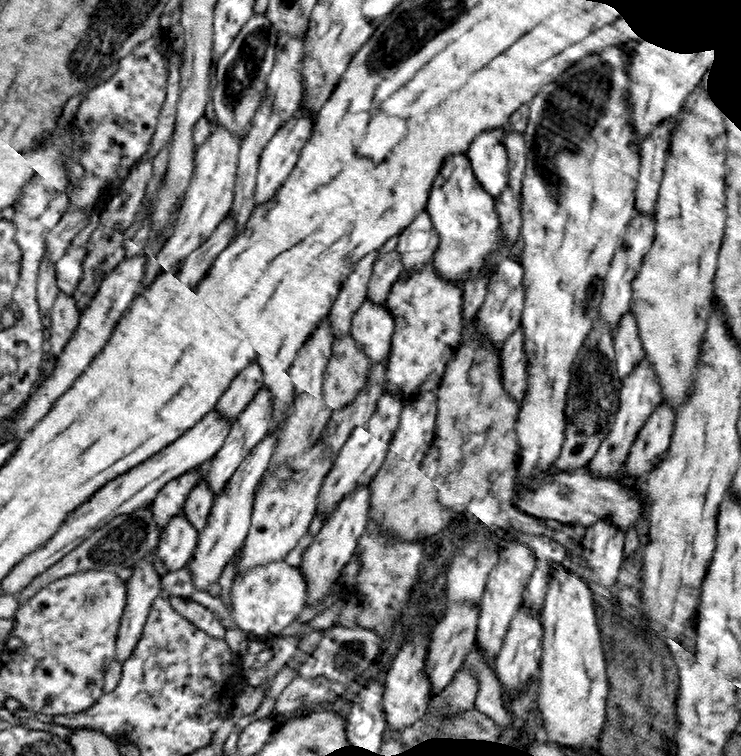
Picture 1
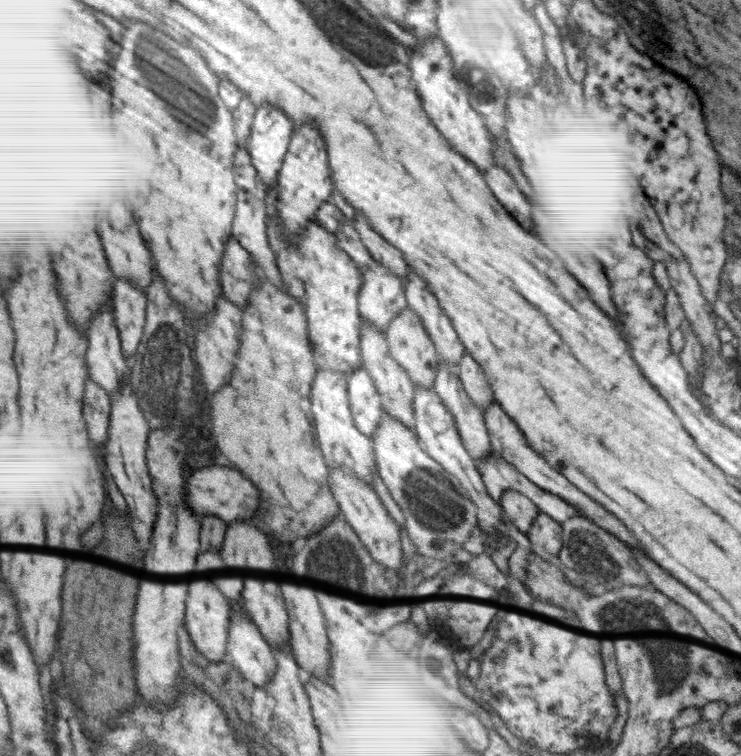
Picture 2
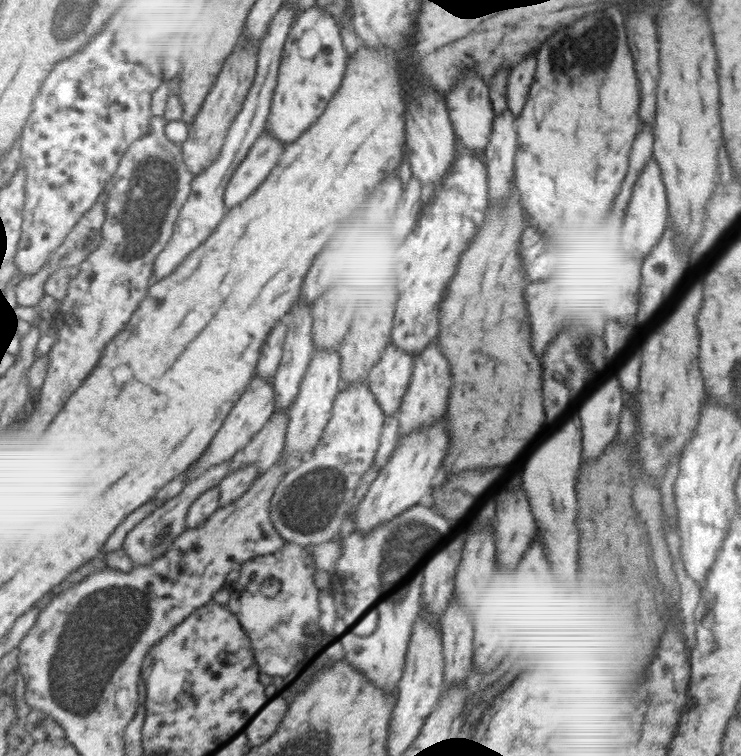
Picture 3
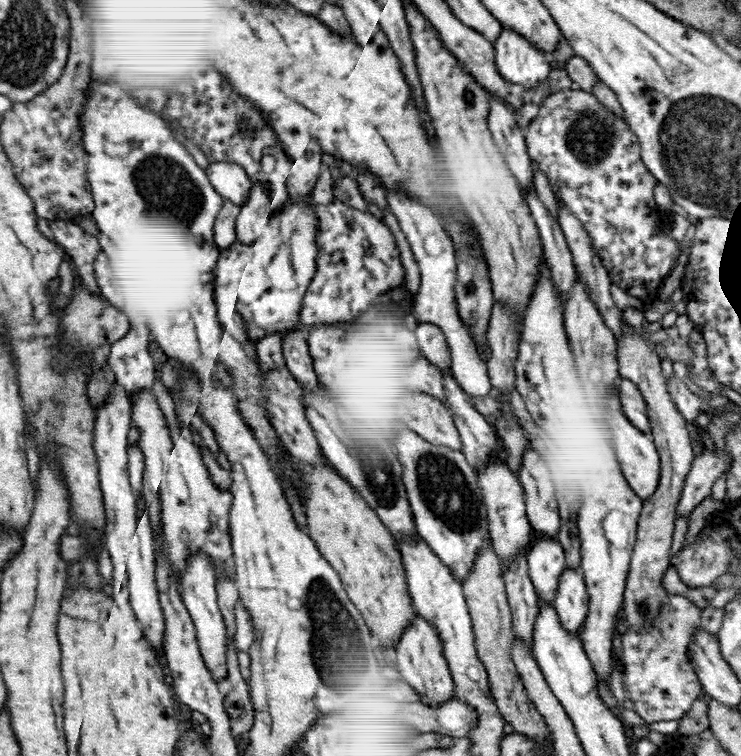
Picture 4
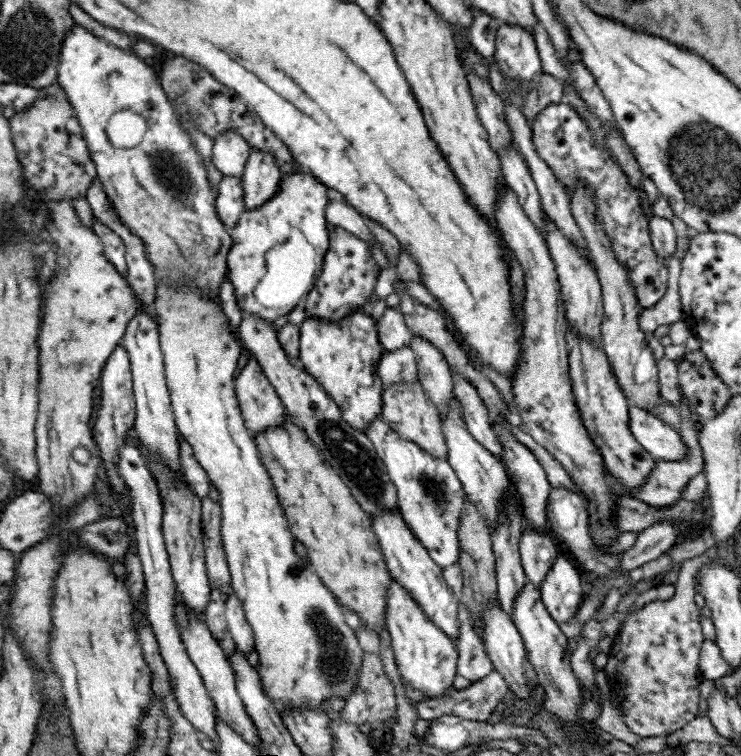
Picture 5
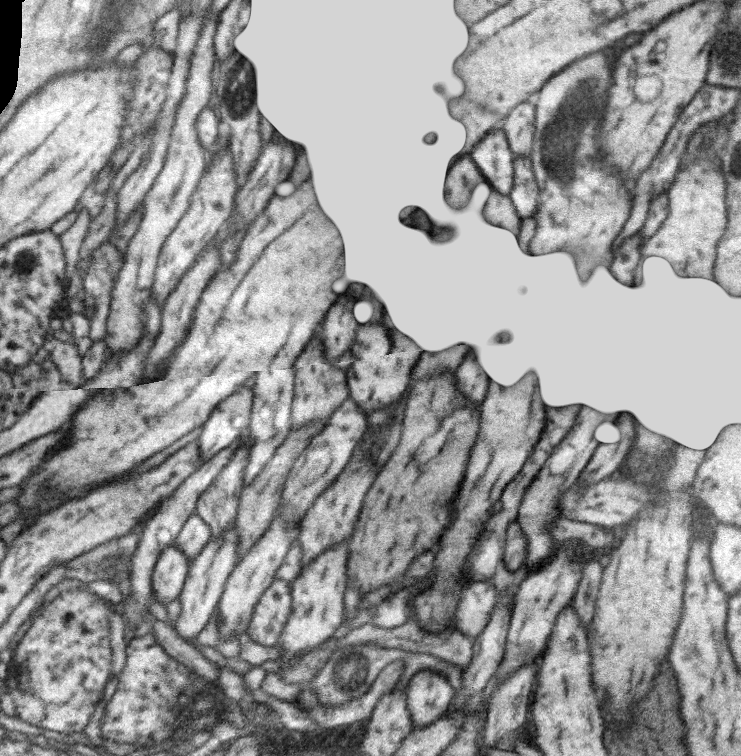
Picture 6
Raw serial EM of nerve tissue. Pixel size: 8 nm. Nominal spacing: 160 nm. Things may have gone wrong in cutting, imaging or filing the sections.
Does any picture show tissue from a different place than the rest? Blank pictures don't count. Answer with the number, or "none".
none

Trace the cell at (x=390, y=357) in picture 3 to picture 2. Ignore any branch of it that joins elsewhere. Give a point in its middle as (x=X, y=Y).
(x=364, y=401)

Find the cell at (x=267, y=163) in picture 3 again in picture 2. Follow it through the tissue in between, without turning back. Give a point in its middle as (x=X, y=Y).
(x=504, y=190)

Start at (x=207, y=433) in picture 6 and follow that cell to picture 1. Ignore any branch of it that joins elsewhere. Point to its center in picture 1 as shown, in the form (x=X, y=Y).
(x=236, y=397)

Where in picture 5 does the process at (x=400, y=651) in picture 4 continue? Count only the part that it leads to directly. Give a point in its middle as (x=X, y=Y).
(x=427, y=660)

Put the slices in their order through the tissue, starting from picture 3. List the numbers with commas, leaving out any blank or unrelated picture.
3, 2, 1, 6, 5, 4

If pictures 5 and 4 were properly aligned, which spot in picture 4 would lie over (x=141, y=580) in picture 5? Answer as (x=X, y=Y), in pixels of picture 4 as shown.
(x=147, y=566)

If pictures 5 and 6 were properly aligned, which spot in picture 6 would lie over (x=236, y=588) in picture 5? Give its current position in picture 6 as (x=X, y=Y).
(x=487, y=588)

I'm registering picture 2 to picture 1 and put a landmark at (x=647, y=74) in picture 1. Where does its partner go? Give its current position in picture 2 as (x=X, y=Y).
(x=108, y=66)

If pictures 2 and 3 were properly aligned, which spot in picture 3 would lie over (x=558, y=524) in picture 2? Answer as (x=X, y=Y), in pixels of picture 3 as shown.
(x=187, y=519)

